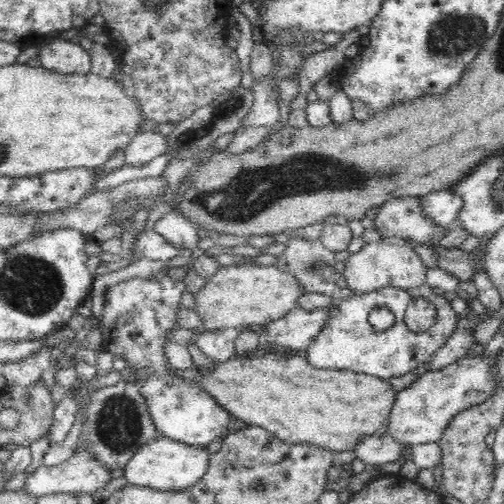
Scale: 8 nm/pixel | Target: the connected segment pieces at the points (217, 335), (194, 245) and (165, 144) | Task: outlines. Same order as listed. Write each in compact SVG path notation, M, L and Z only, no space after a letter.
M240 329L199 330L193 339L198 348L218 363L228 363L237 354L234 351L234 340L239 335Z
M172 210L172 212L164 214L155 223L154 230L162 234L178 250L184 250L184 248L194 252L200 250L202 238L200 238L199 231L178 211Z
M147 129L134 137L132 144L125 150L125 164L140 168L158 156L167 155L170 148L169 136Z

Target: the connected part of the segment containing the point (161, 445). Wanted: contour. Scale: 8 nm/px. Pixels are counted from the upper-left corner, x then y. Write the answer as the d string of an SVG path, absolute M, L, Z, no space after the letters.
M159 435L138 450L136 456L124 468L124 476L131 485L160 491L186 490L196 486L208 473L210 456L207 447L188 446Z

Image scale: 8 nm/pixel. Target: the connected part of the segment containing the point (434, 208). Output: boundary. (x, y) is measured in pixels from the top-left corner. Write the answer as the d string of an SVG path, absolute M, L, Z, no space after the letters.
M452 189L432 192L422 197L425 212L433 220L437 220L441 226L449 228L452 223L458 220L459 215L466 206L466 201L462 195Z

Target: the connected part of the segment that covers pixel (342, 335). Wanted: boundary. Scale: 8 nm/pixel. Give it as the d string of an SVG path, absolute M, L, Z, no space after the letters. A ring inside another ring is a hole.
M428 284L412 289L390 286L376 292L353 293L350 298L340 300L325 318L319 333L307 346L305 360L310 367L320 370L344 370L383 379L404 376L408 372L423 371L441 346L446 344L447 338L454 334L463 315L454 309L452 301L436 294ZM410 297L425 298L438 309L436 324L426 332L412 332L406 326L405 312ZM377 307L387 307L394 316L393 324L384 331L375 331L368 321L370 312Z

